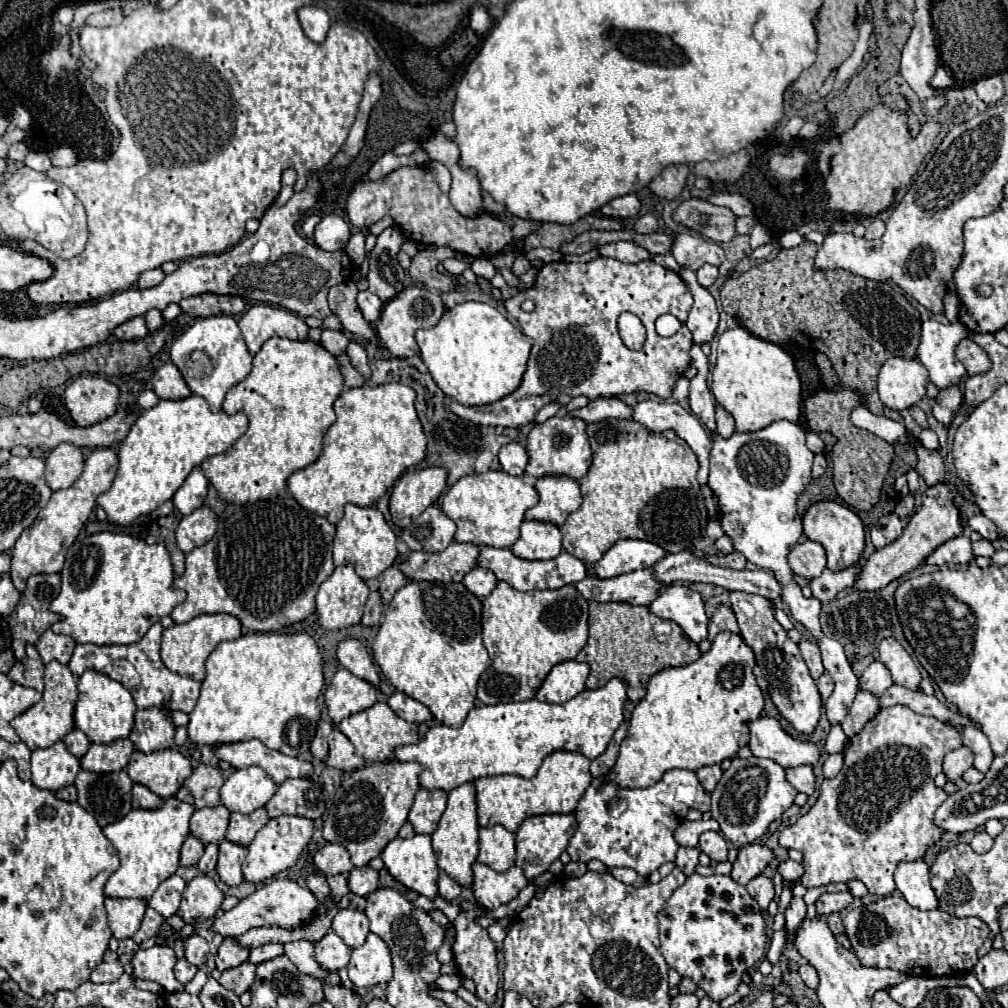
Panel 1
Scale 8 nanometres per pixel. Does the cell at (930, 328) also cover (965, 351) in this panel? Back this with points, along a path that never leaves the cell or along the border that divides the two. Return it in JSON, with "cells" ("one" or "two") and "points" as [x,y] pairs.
{"cells":"two","points":[[967,376],[965,366],[955,356],[955,348],[963,338],[969,337]]}

